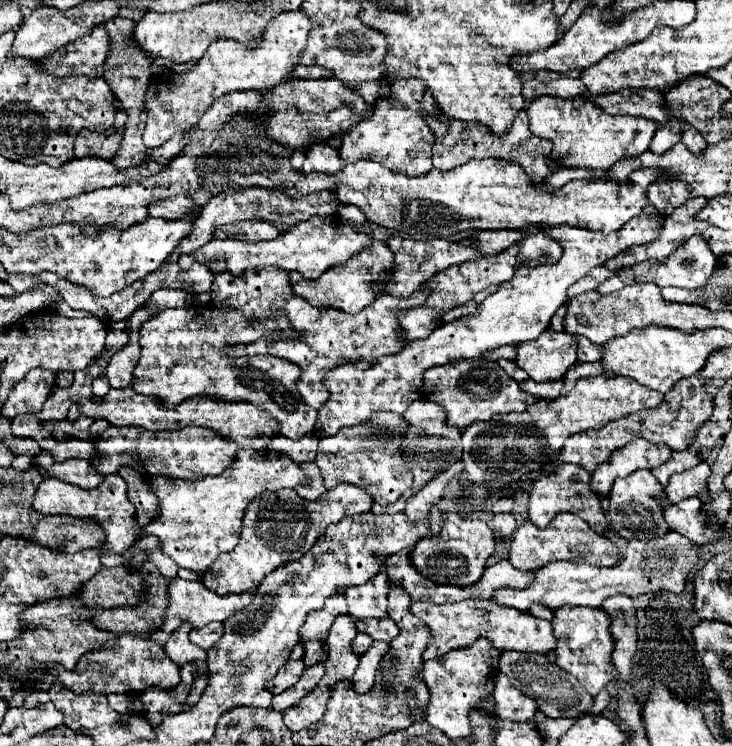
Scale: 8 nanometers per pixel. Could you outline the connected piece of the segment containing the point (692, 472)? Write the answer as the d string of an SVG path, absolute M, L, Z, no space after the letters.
M700 463L692 469L672 475L670 483L666 485L668 501L678 503L680 499L688 499L688 497L700 497L702 501L708 501L710 499L706 485L708 475L710 475L710 467L706 463Z

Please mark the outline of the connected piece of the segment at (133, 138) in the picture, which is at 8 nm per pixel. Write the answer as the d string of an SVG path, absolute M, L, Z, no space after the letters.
M114 17L110 19L106 29L110 31L110 55L106 59L104 65L104 79L110 85L112 93L118 97L118 101L122 109L128 113L128 127L126 127L126 135L124 135L124 143L120 147L120 153L110 160L118 169L128 169L128 167L136 167L140 163L144 163L144 159L152 159L152 149L146 149L142 145L142 135L145 130L147 114L144 108L144 95L148 91L148 85L152 81L152 63L154 59L146 53L140 51L140 47L134 43L134 21L132 19L122 19L122 17Z

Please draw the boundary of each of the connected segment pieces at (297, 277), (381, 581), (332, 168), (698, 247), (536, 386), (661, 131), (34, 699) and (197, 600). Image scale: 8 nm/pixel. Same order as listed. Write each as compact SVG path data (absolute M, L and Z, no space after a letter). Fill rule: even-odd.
M376 241L358 255L354 255L346 265L344 271L328 269L324 275L320 275L316 281L304 279L300 273L290 273L290 283L292 289L298 297L304 297L308 303L314 307L338 307L344 313L356 315L364 307L372 305L374 299L378 297L376 293L380 291L380 285L386 281L386 275L390 275L390 269L394 267L394 253L388 249L386 243Z
M380 565L377 573L363 585L347 587L344 593L348 603L349 614L356 619L388 618L387 596L390 582L386 567Z
M318 143L312 145L304 165L302 165L302 171L304 173L312 173L312 171L320 171L320 173L336 173L344 167L344 163L340 163L338 157L338 149L334 149L332 145L328 143Z
M692 235L684 245L680 245L668 259L664 261L644 261L644 263L636 263L634 267L616 271L616 275L612 275L612 279L606 279L596 291L604 295L614 293L616 289L622 289L624 285L634 285L634 283L654 283L658 287L680 287L680 289L700 289L704 287L704 283L710 279L712 271L716 267L716 255L712 255L708 243L700 237L700 235Z
M526 379L520 383L522 391L528 391L530 395L540 395L544 399L556 399L564 387L564 379L558 381L548 381L548 383L536 383L532 379Z
M666 125L666 127L658 127L656 129L656 135L650 143L650 151L652 153L664 153L668 151L672 145L676 145L682 137L682 129L678 125Z
M32 691L32 693L26 695L26 703L24 703L24 707L32 709L32 707L40 707L40 705L44 705L44 703L48 703L48 701L50 701L50 699L48 699L48 693Z
M172 579L170 583L170 605L166 609L166 617L160 625L158 631L154 631L152 635L148 635L150 641L156 641L158 645L164 645L172 633L176 631L176 627L180 627L184 621L188 621L192 627L204 627L212 621L226 621L230 619L236 611L242 611L246 609L252 599L256 597L258 591L250 591L250 593L242 593L242 595L226 595L226 597L220 597L220 595L214 595L212 591L208 591L204 587L202 581L184 581L184 579Z

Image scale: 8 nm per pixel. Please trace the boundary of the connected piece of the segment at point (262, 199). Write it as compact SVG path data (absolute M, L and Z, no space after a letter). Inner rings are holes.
M250 187L246 191L226 191L208 201L204 211L196 219L196 227L192 229L192 235L188 235L188 239L182 239L176 245L176 251L180 255L194 255L204 243L208 243L212 239L212 231L216 231L216 227L222 227L222 225L230 225L230 223L238 223L238 221L246 221L246 219L262 219L262 221L276 223L276 227L294 227L296 223L310 219L314 215L324 215L324 217L334 215L336 209L338 209L338 201L330 191L312 193L306 199L288 199L286 195L282 195L278 191L268 191L268 189L260 189L260 187Z

